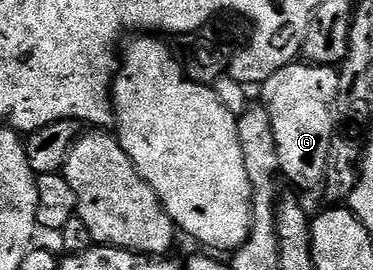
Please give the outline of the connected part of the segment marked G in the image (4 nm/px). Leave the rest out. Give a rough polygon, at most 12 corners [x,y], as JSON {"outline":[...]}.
{"outline":[[289,62],[265,79],[281,177],[319,189],[340,72]]}

